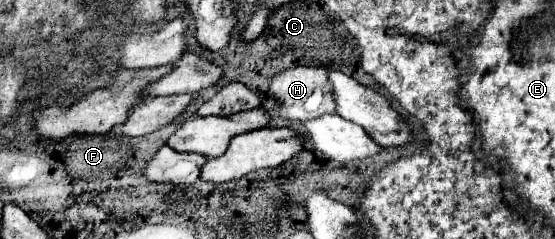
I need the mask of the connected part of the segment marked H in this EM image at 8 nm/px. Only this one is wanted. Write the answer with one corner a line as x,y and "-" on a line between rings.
294,66
294,68
274,72
270,76
270,86
266,90
266,96
272,96
276,100
276,116
282,120
294,122
294,120
318,118
322,114
334,114
332,88
326,78
326,68

